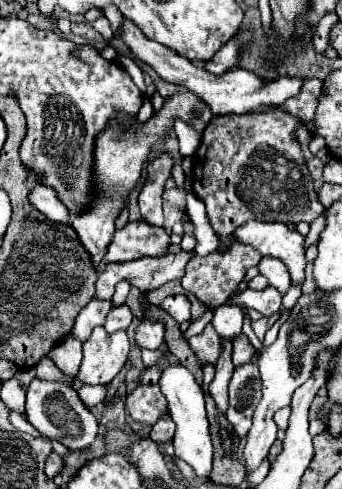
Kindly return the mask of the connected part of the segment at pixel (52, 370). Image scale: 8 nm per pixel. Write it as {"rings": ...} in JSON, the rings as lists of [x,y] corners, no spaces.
{"rings":[[[48,357],[40,359],[40,363],[36,365],[36,371],[38,371],[38,377],[40,377],[40,379],[64,379],[64,381],[72,383],[72,379],[66,377],[66,375],[62,375],[60,369],[58,369],[58,367],[52,363],[52,359],[48,359]]]}

